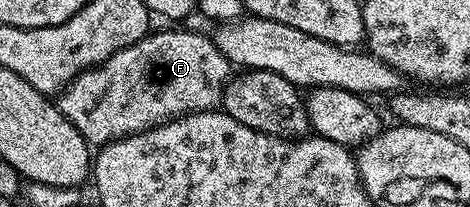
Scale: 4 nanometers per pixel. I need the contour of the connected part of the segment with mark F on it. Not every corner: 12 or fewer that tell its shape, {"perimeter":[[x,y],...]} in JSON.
{"perimeter":[[156,31],[80,71],[61,112],[91,145],[212,111],[229,58]]}

